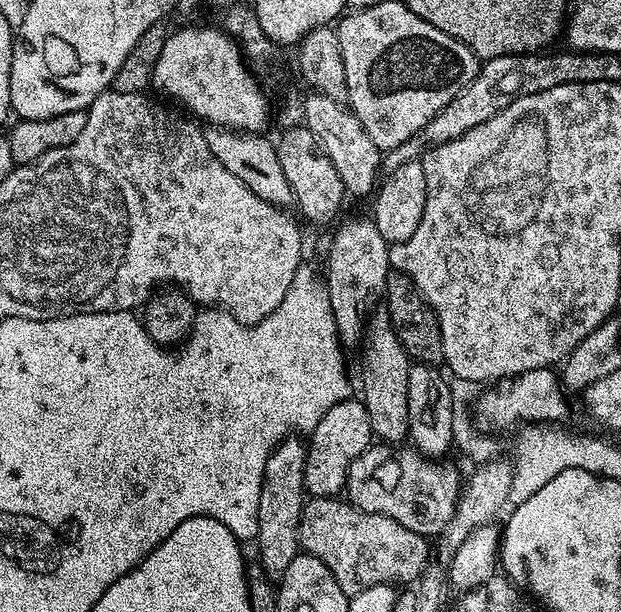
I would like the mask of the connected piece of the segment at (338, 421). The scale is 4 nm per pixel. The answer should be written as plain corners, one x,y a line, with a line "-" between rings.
350,396
328,408
328,412
324,412
324,420
320,420
320,424
316,424
314,431
308,435
304,468
307,495
316,498
341,495
346,489
346,477
348,468
352,468
352,460
356,460
356,456
363,454
371,444
370,421
362,401

